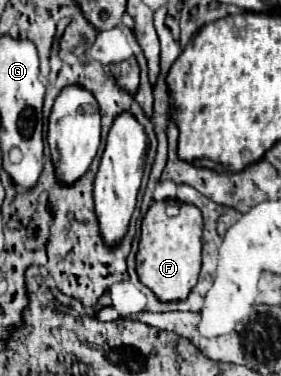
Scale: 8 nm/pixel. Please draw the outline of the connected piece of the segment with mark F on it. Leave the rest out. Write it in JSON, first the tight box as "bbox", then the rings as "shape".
{"bbox":[136,201,202,301],"shape":[[[154,201],[142,219],[142,237],[136,253],[140,281],[162,301],[186,299],[198,281],[202,249],[202,213],[190,203],[180,203],[176,215],[168,215],[168,201]]]}

